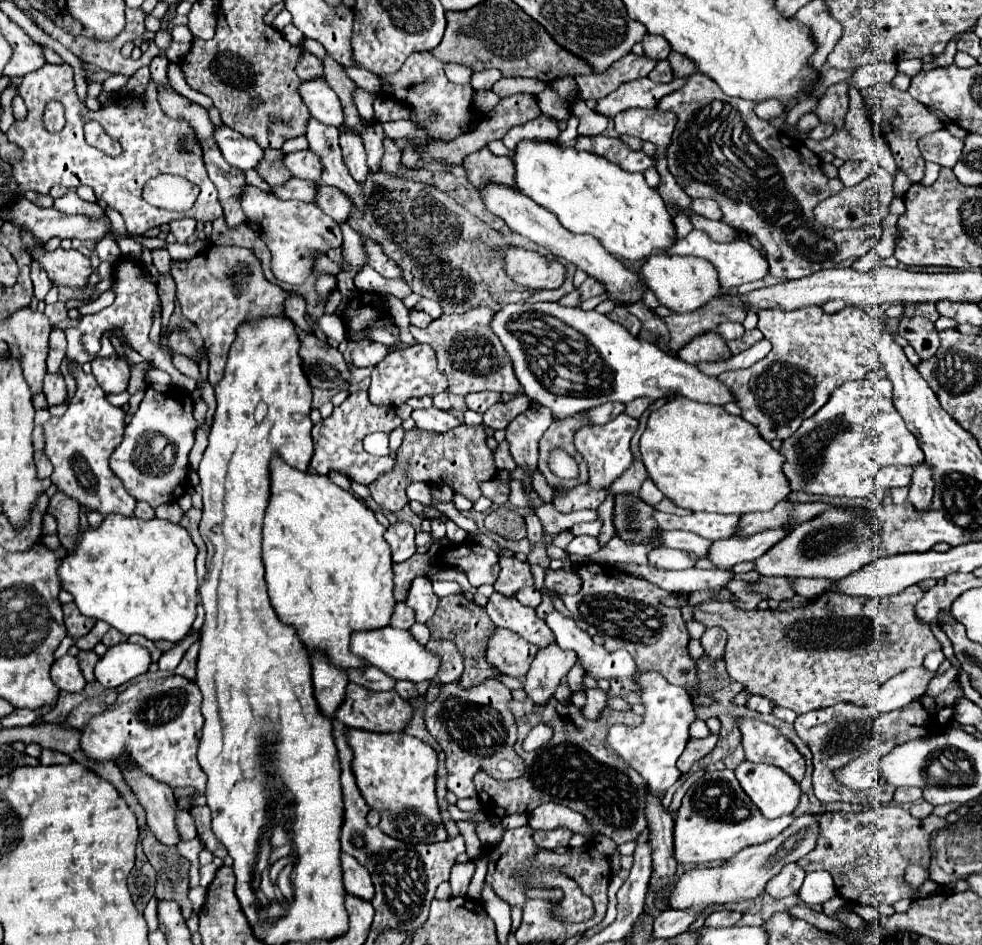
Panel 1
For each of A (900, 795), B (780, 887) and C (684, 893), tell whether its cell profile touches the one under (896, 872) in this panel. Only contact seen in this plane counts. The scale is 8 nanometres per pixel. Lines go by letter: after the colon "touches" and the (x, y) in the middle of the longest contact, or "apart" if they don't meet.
A: touches (900, 806)
B: touches (801, 867)
C: touches (816, 840)

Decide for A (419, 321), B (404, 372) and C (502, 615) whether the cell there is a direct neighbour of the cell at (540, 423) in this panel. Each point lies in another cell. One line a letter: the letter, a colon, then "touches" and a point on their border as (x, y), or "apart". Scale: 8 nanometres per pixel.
A: apart
B: apart
C: apart

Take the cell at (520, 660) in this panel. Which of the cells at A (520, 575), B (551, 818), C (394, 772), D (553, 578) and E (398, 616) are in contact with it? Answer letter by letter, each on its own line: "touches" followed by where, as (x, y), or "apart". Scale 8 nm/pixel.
A: apart
B: apart
C: apart
D: apart
E: apart

